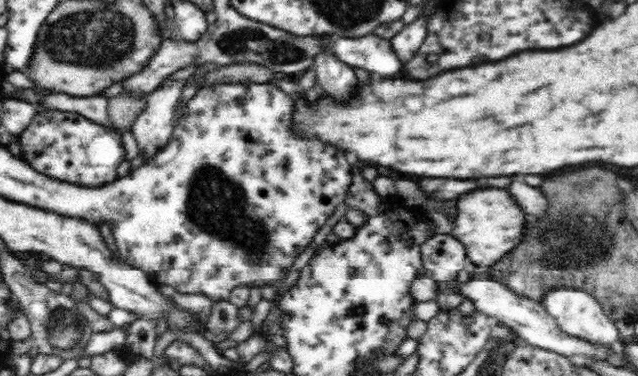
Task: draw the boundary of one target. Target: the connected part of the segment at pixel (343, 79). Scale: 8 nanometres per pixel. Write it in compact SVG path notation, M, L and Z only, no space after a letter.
M321 53L315 58L315 72L317 72L317 82L325 92L331 92L335 100L347 100L347 92L355 88L355 72L349 65L339 61L335 55Z

